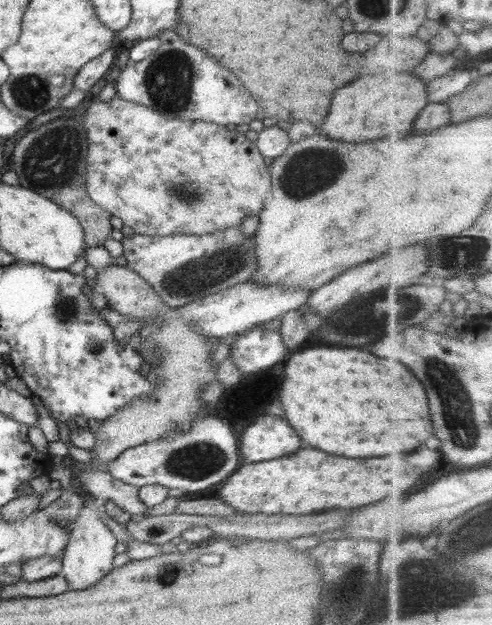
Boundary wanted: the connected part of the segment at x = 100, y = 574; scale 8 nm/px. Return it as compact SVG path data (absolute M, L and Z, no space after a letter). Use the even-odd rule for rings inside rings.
M83 503L77 521L73 521L73 524L69 525L69 539L61 557L60 575L67 579L71 590L89 589L114 569L113 558L116 555L115 545L117 542L111 529L101 521L101 508Z

